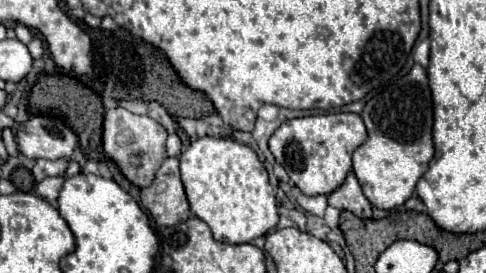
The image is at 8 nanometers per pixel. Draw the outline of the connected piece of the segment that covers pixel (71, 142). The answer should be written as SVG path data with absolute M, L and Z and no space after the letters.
M30 116L30 120L18 132L18 144L28 158L70 160L78 146L76 134L60 120L50 116Z

